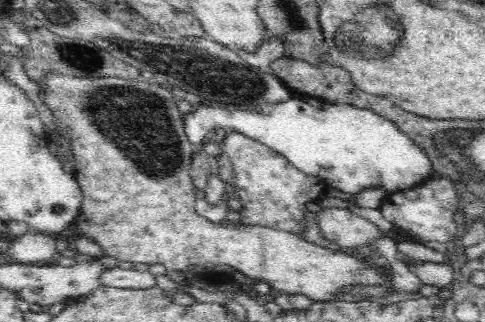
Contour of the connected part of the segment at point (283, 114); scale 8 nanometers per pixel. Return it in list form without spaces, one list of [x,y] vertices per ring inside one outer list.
[[[292,96],[264,111],[241,108],[230,111],[219,105],[195,109],[192,114],[183,115],[182,121],[184,132],[196,149],[201,148],[204,134],[214,128],[238,131],[277,150],[295,168],[317,177],[327,188],[346,194],[372,188],[393,193],[420,186],[436,176],[425,151],[392,122],[371,110],[348,106],[346,102],[326,102],[319,108]]]

